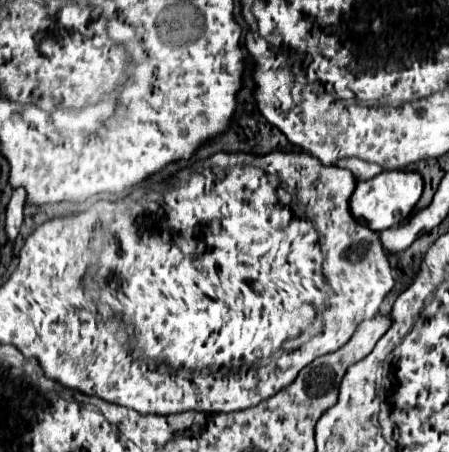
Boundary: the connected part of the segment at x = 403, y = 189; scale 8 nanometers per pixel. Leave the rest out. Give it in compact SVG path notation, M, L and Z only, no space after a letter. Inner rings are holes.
M382 171L370 181L358 181L356 191L350 199L350 211L360 221L364 221L374 231L384 231L408 219L414 205L424 191L424 179L418 171Z

